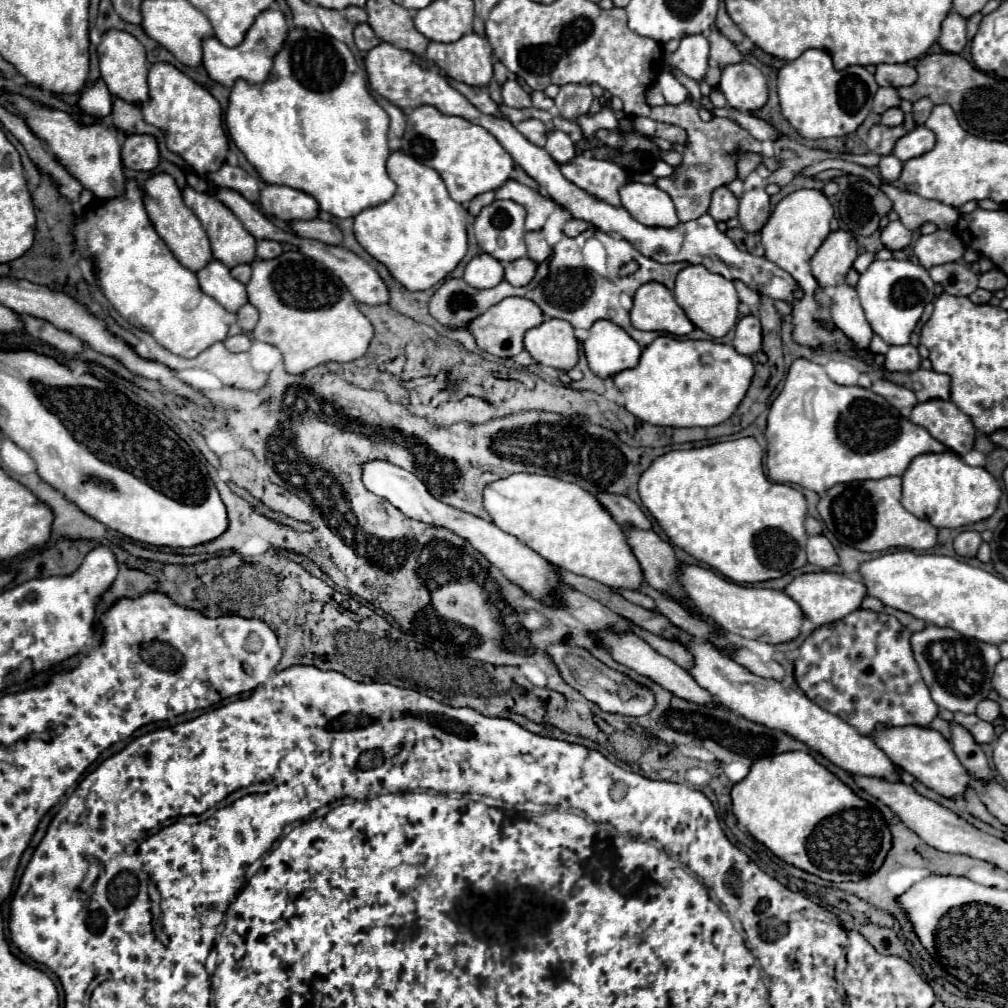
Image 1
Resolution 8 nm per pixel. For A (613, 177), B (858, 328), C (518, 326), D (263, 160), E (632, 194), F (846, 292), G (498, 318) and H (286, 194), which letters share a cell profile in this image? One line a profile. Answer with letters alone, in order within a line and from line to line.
A
B F
C G
D
E
H

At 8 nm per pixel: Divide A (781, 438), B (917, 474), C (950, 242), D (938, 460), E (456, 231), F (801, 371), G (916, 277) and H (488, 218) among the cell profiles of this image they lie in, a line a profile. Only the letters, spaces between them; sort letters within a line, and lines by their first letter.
A F
B D
C
E
G
H

